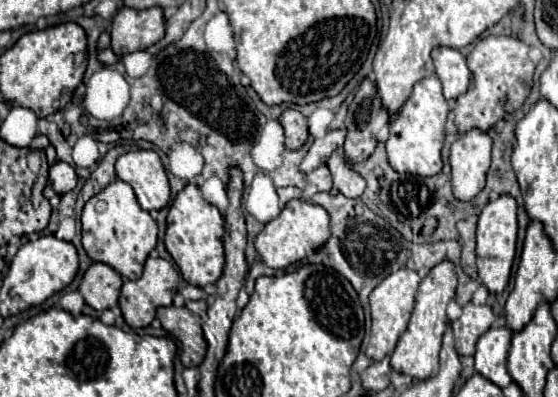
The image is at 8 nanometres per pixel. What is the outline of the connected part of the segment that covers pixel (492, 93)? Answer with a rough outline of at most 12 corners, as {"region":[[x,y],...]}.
{"region":[[484,37],[454,109],[460,133],[488,131],[532,89],[530,47]]}

